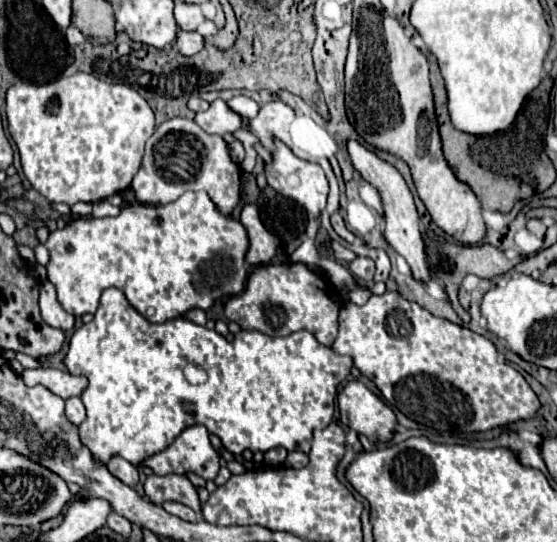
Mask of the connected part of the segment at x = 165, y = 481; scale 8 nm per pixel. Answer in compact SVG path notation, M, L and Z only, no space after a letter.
M152 474L144 482L144 490L146 490L146 496L150 498L150 502L154 502L154 504L162 504L166 500L172 500L172 502L186 504L196 514L200 514L200 500L198 500L196 488L192 486L192 482L186 476Z

